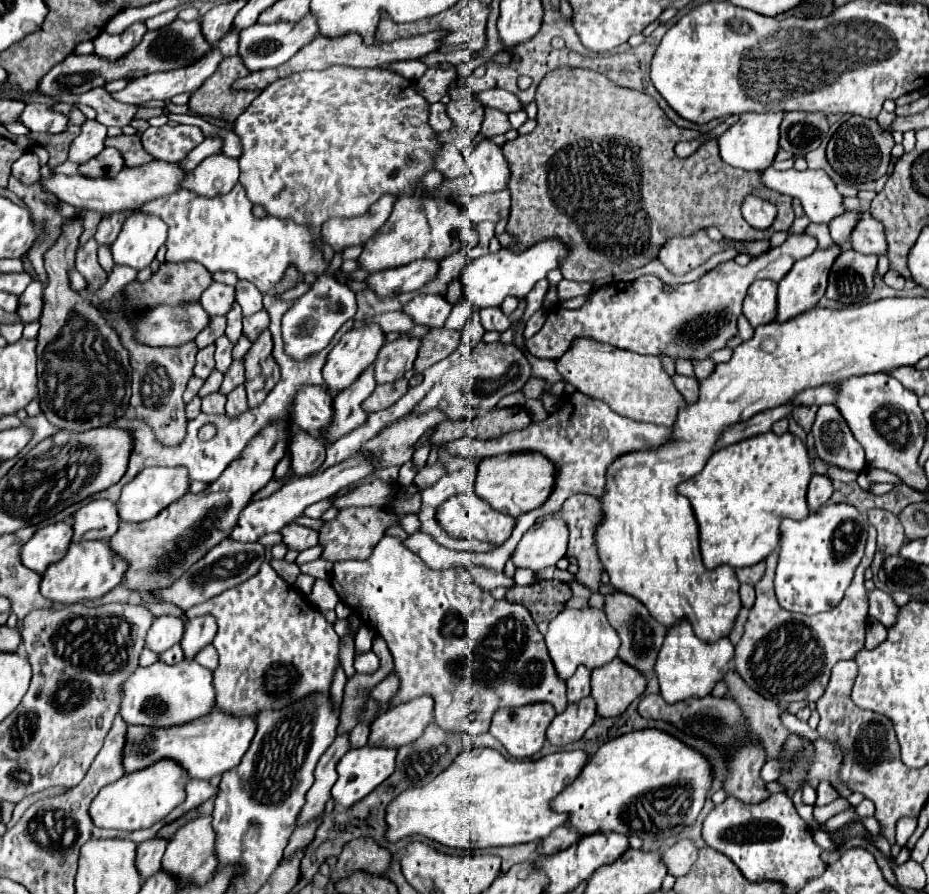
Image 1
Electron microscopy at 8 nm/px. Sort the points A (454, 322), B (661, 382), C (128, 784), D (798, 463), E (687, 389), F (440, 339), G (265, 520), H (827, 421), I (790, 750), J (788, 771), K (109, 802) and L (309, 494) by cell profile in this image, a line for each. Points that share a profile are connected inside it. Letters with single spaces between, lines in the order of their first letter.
A
B
C K
D
E
F
G L
H
I J

